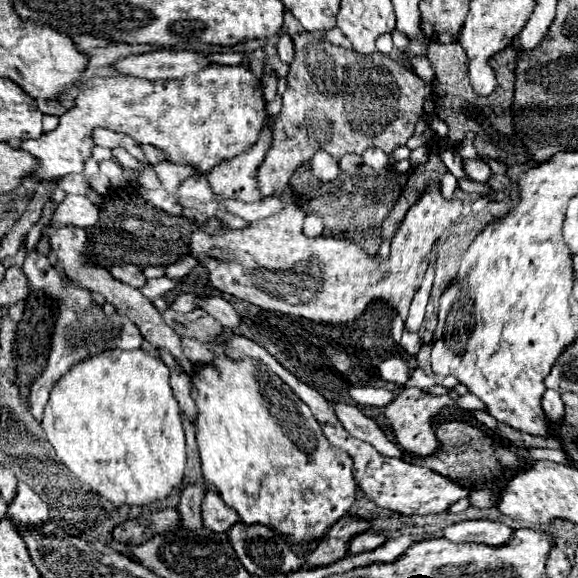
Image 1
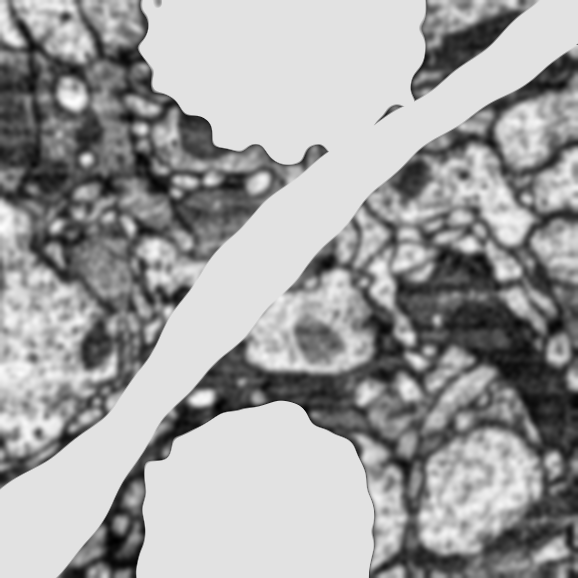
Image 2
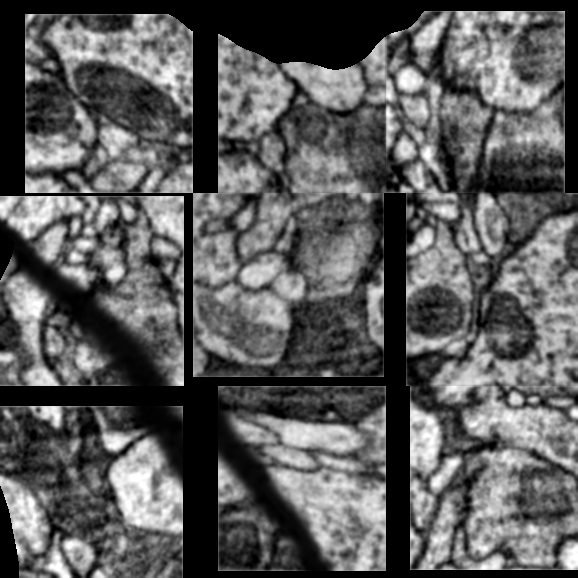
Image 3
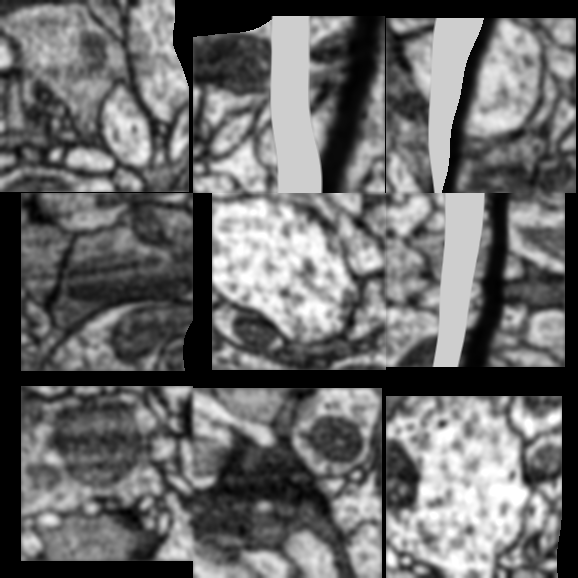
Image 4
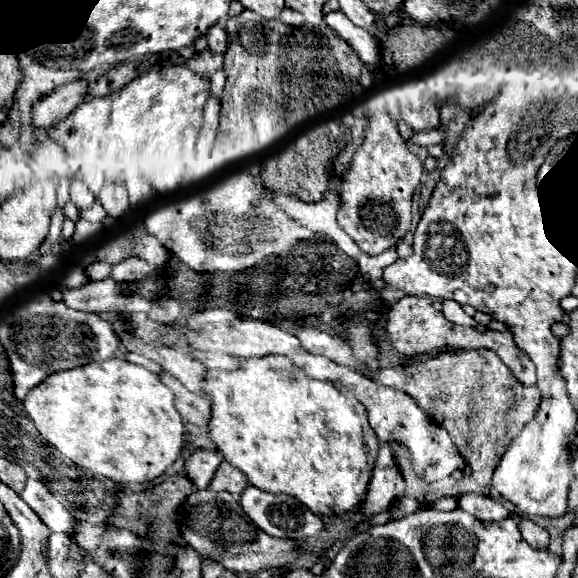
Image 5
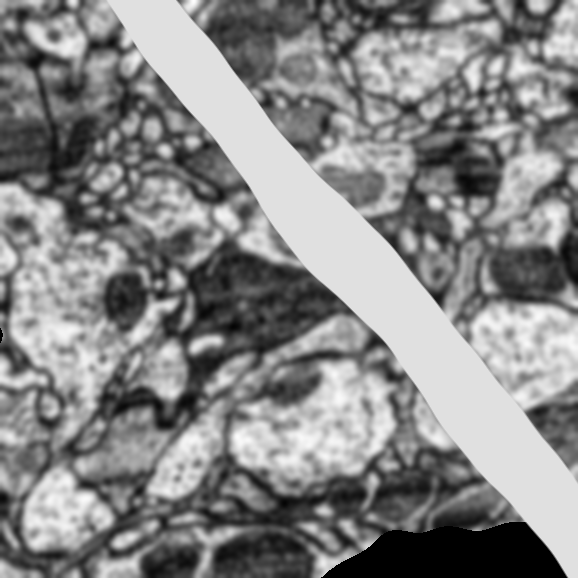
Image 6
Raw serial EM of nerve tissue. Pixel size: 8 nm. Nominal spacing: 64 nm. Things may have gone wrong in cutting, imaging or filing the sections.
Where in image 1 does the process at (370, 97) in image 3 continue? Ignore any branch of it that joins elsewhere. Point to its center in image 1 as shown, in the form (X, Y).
(338, 37)

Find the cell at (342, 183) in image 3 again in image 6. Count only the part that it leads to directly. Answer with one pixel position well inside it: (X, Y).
(282, 47)

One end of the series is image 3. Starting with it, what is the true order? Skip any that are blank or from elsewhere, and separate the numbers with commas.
3, 4, 5, 6, 1, 2

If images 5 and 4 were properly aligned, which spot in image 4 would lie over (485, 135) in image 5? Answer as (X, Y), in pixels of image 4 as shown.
(93, 341)

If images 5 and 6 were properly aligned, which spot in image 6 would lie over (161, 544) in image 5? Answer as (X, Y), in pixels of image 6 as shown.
(442, 508)

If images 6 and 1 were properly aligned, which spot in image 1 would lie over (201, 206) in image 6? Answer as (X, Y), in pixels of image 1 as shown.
(400, 233)

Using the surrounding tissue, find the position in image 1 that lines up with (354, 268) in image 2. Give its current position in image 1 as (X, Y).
(260, 210)

